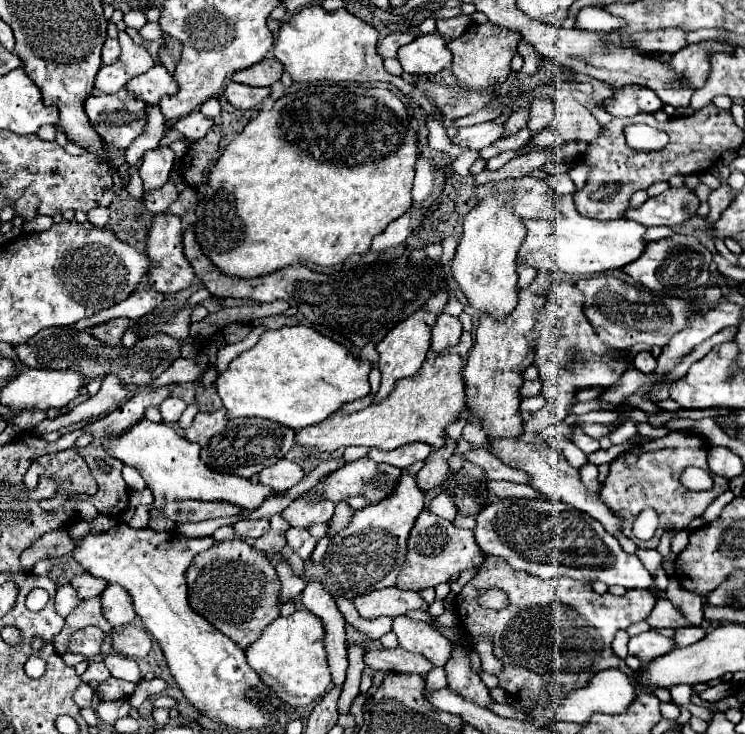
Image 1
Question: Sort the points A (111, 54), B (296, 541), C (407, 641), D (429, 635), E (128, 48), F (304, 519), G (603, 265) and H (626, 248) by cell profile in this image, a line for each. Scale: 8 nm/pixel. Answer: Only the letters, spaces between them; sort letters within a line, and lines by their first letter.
A
B
C D
E
F
G H

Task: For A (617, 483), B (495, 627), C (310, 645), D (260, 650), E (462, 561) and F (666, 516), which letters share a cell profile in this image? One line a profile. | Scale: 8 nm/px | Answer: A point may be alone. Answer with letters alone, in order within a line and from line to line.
A F
B
C D
E

